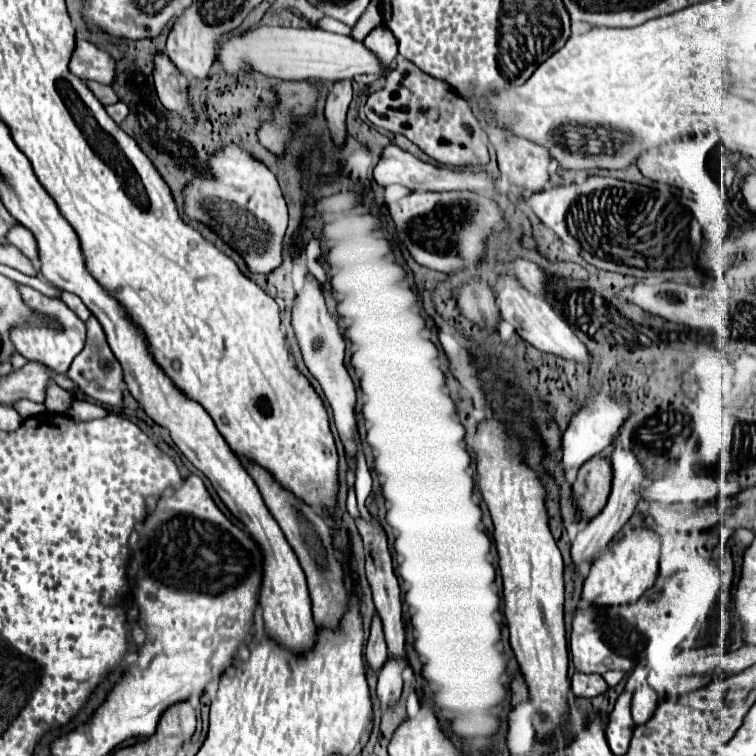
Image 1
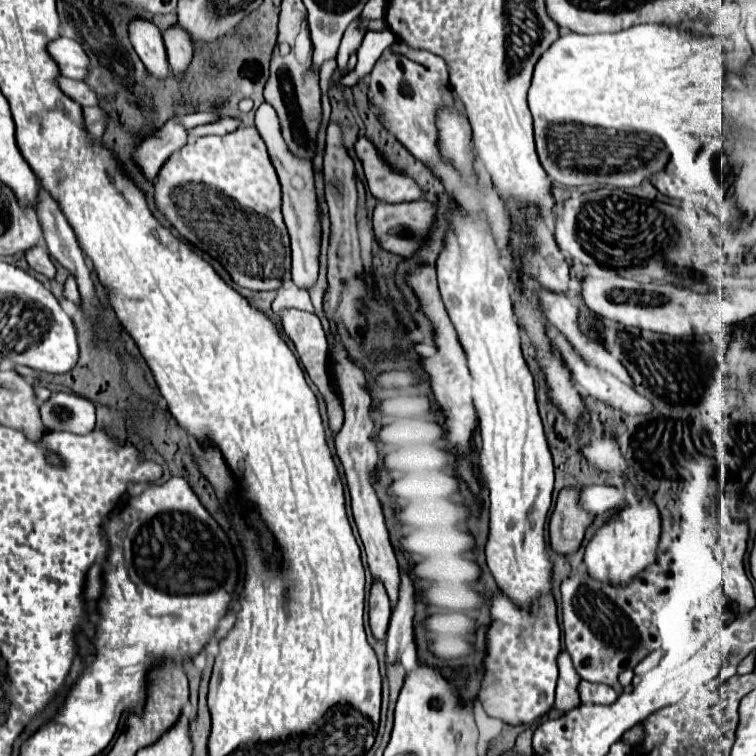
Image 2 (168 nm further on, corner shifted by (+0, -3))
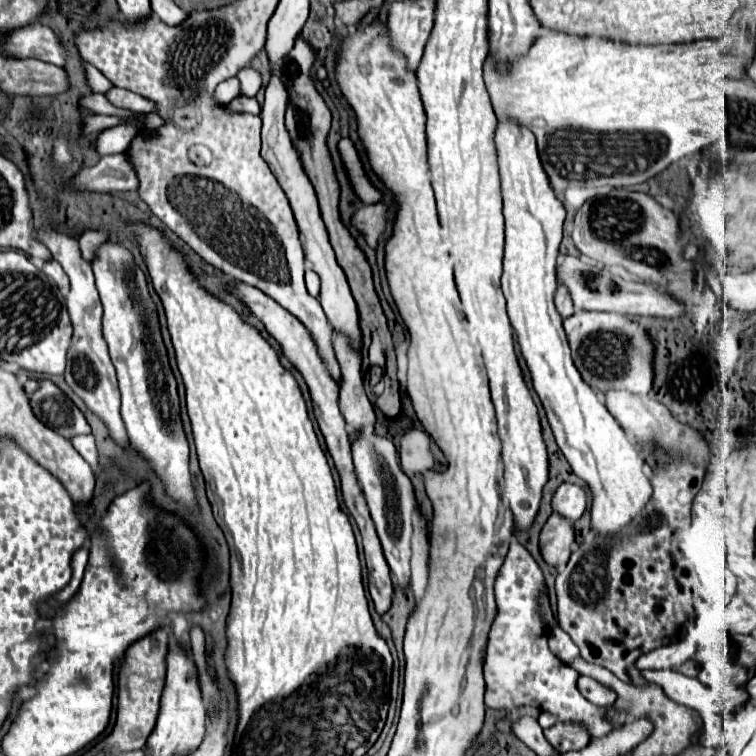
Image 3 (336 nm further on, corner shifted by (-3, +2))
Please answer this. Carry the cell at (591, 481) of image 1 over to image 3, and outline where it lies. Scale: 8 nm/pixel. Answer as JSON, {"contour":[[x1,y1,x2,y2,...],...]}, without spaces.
{"contour":[[551,514,539,536,543,560,549,566,565,564,569,560,573,540,573,526,565,518,559,518,559,514]]}

